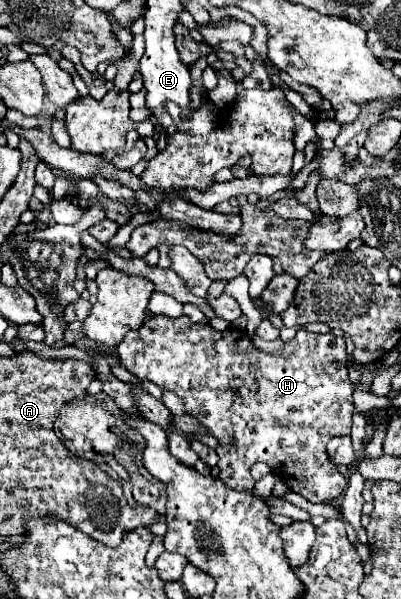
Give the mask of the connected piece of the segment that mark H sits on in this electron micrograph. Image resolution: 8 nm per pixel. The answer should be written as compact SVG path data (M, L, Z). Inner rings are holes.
M149 317L139 331L129 331L123 343L117 347L121 365L137 375L139 379L149 379L161 387L161 391L173 391L185 405L185 411L195 417L201 425L209 429L213 437L219 439L219 479L235 491L251 491L255 479L249 469L257 461L265 461L271 471L281 477L291 491L303 495L311 503L327 503L337 499L347 485L347 479L337 471L335 463L327 457L327 443L337 435L351 433L353 415L353 385L347 377L347 353L345 339L333 333L319 335L309 331L297 331L297 335L285 343L283 351L277 355L267 355L259 351L245 331L229 327L219 333L213 331L207 321L191 323L189 317ZM267 381L267 393L253 391L253 383Z

